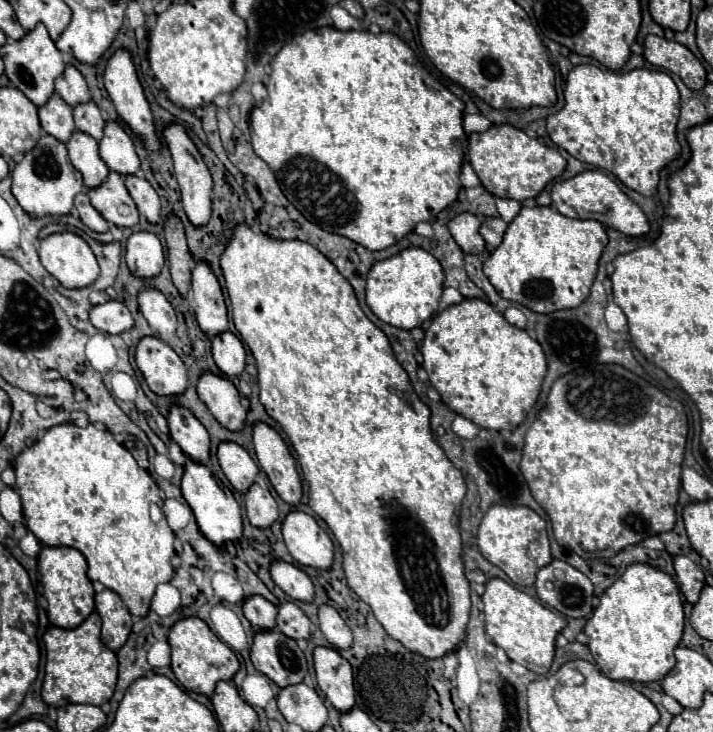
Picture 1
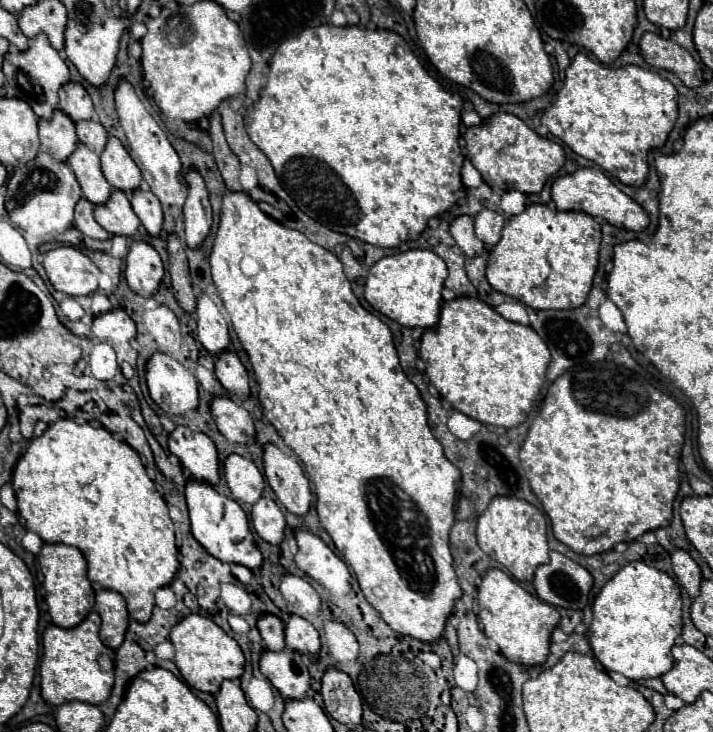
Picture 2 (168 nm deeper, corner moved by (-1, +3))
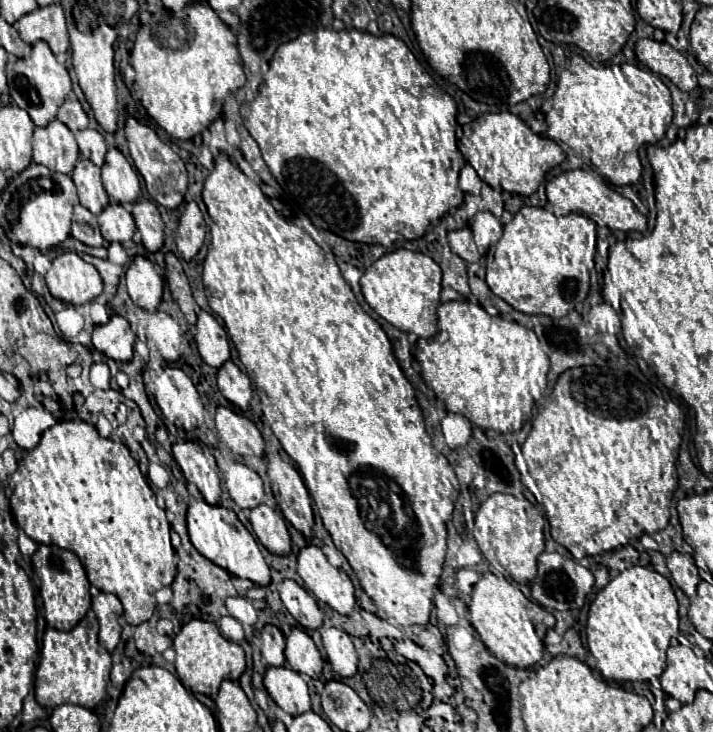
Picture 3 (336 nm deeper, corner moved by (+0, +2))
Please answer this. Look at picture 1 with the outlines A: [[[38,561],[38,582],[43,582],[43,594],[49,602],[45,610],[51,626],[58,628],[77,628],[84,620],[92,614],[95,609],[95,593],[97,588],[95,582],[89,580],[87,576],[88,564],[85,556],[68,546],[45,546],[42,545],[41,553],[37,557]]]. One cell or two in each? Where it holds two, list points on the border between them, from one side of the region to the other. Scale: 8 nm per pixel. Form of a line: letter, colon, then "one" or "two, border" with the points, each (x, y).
A: one

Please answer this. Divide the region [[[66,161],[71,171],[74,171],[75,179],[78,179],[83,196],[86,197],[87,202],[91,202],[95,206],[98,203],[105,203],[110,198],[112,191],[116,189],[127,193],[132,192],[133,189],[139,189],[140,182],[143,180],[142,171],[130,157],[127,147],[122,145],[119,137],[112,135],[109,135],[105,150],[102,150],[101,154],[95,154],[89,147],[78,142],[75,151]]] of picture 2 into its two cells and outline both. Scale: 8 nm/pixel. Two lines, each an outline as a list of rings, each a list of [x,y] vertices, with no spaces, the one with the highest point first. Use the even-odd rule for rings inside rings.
[[[109,135],[105,150],[101,151],[100,160],[102,173],[115,190],[129,193],[133,189],[139,189],[143,180],[142,171],[134,163],[119,137]]]
[[[78,142],[75,151],[66,161],[71,171],[74,171],[87,202],[97,206],[110,198],[115,189],[101,171],[100,154],[95,154],[89,147]]]

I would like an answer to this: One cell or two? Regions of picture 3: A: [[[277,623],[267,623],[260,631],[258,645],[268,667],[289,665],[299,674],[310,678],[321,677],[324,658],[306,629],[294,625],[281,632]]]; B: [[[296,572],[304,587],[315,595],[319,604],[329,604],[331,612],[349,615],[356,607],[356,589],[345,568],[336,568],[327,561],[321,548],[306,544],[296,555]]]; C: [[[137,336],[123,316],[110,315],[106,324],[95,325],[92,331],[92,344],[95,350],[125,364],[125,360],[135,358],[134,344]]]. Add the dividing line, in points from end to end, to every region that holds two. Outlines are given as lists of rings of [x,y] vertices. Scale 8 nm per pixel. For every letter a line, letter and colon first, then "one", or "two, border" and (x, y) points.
A: two, border (287, 632), (283, 650), (286, 664)
B: one
C: one

